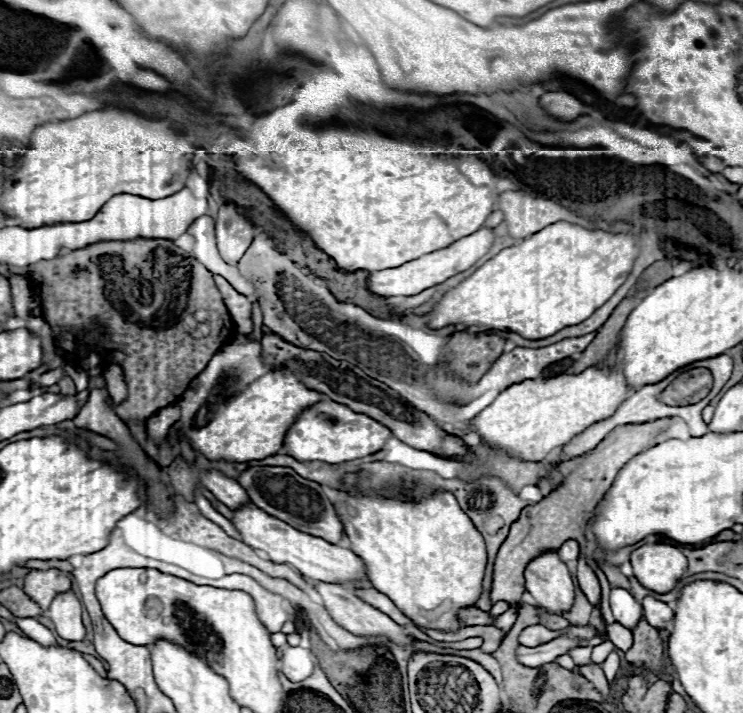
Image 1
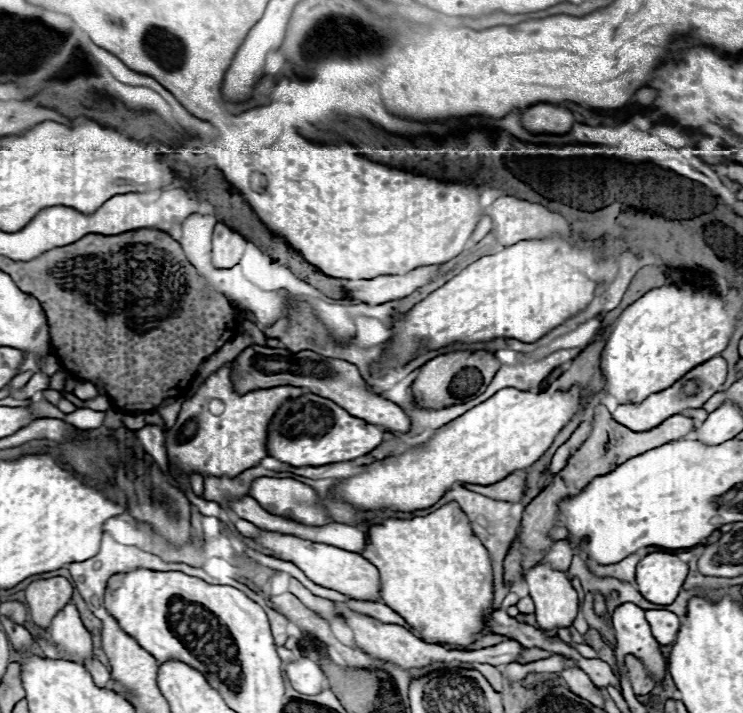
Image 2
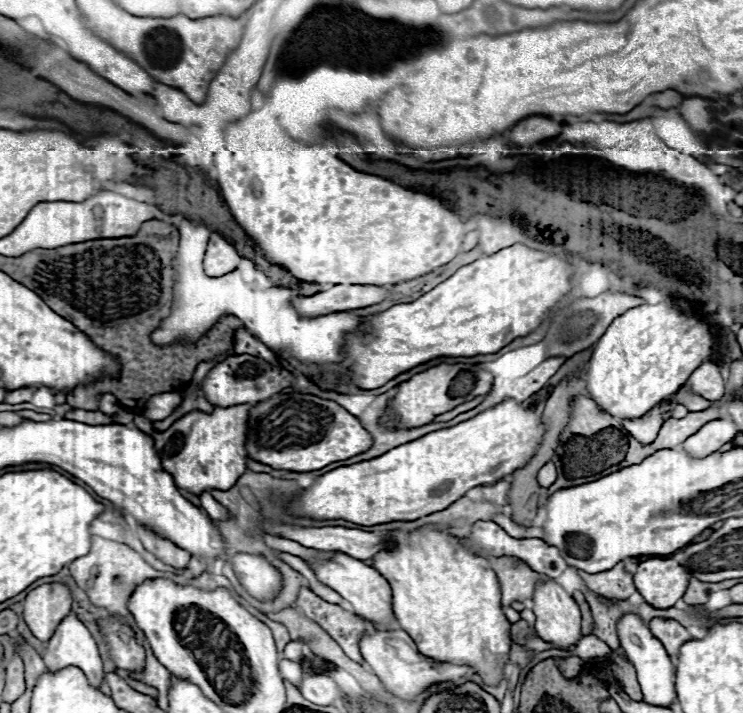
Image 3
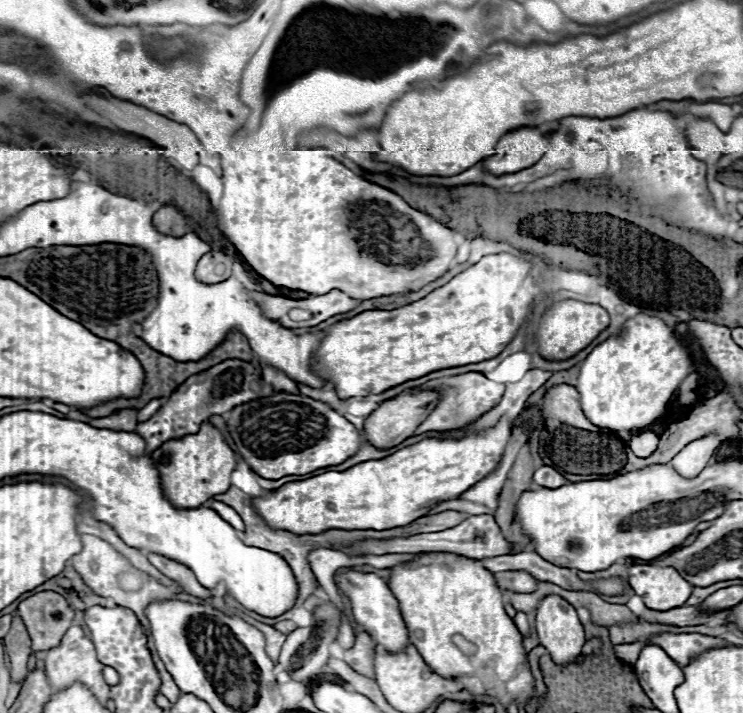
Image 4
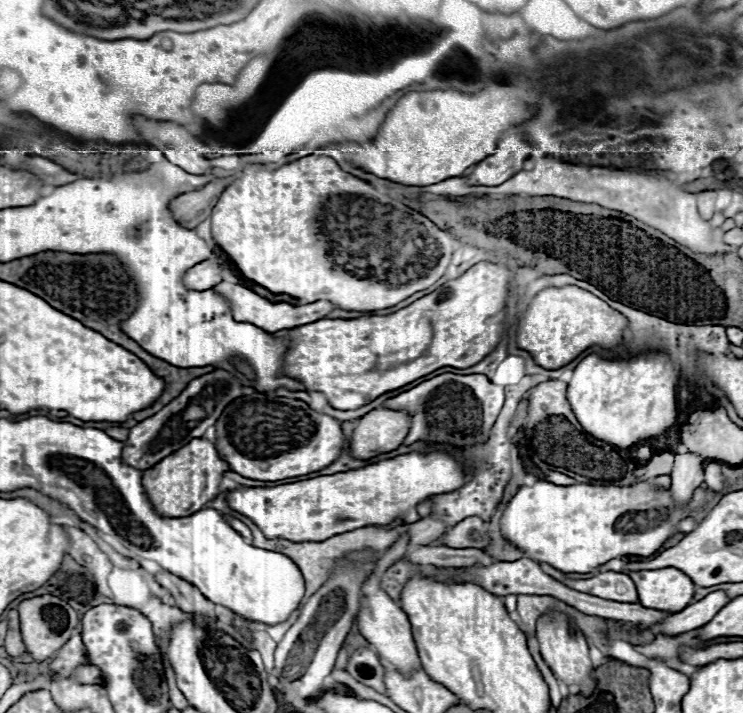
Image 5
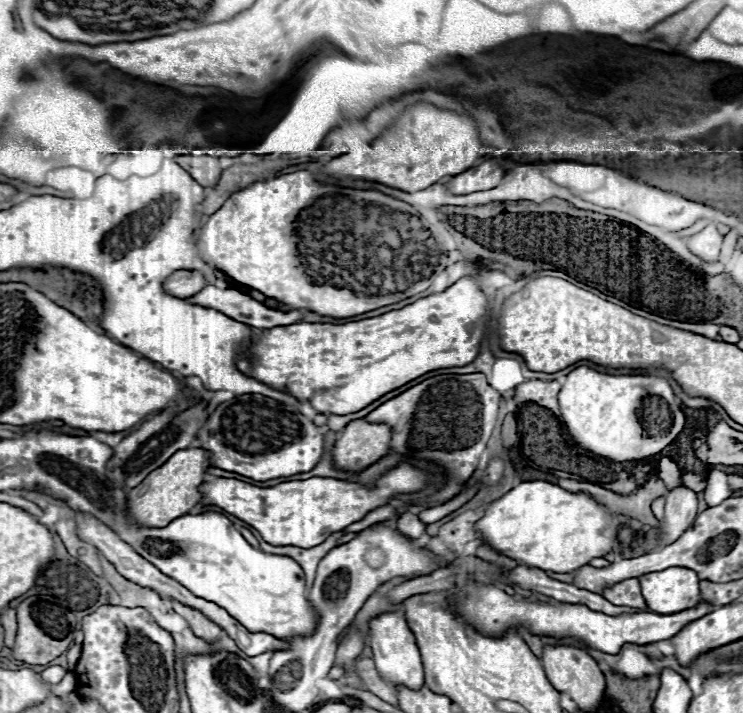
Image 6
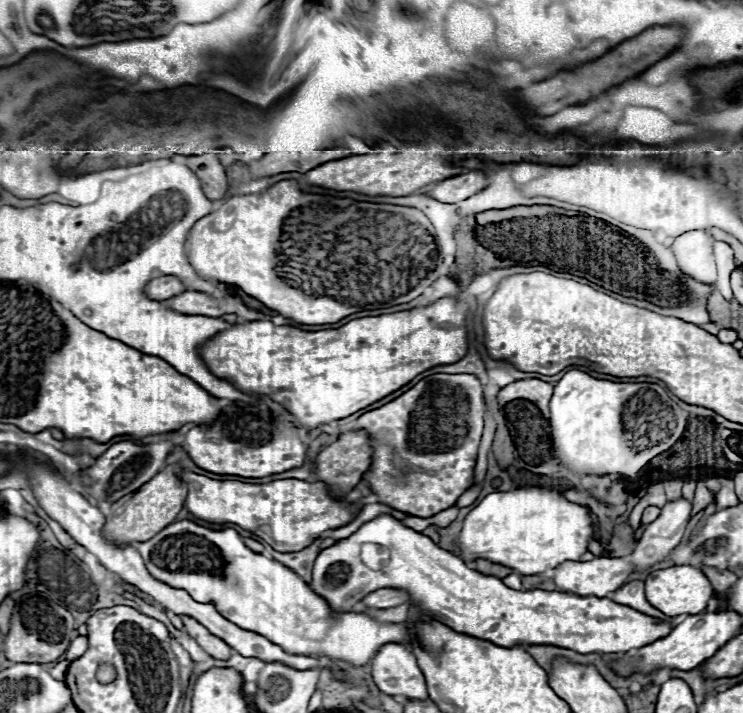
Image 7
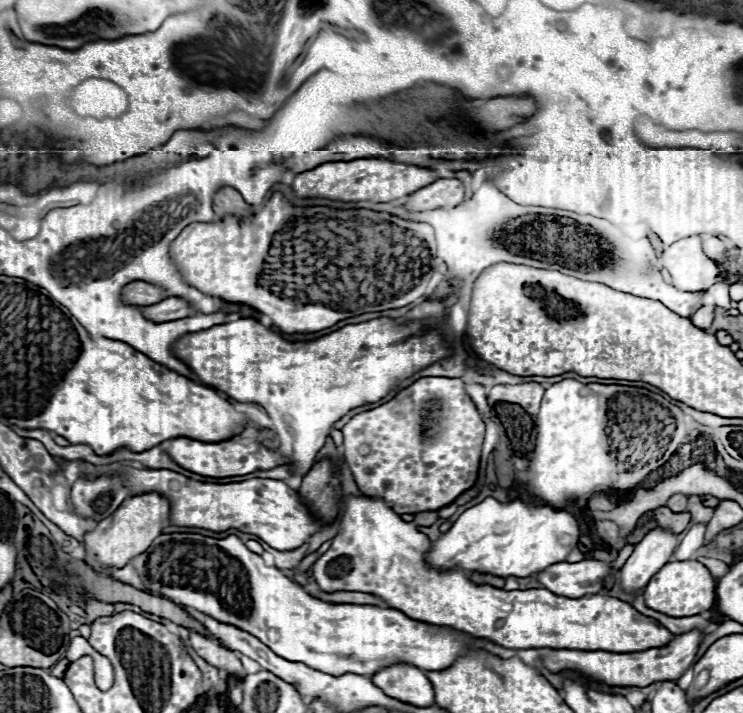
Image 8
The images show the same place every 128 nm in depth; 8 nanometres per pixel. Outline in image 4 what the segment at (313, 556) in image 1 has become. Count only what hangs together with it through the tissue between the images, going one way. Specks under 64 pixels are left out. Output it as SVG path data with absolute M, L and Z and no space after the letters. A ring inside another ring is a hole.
M344 572L336 578L338 582L338 588L350 598L352 602L352 612L354 612L354 618L358 622L358 626L364 630L364 632L370 632L376 640L376 644L380 648L384 648L386 652L390 654L398 654L398 652L404 652L406 646L410 644L408 640L408 632L406 632L406 624L402 620L402 612L398 608L398 600L394 598L394 594L390 592L388 584L374 572Z

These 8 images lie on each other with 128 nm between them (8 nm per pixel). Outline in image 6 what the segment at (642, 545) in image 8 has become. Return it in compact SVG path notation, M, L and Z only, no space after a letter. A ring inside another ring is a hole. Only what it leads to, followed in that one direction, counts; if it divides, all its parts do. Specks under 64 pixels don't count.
M678 486L668 492L664 520L662 520L662 526L658 526L658 546L656 548L672 544L674 540L678 540L678 536L682 536L682 532L686 532L686 528L690 528L690 524L694 522L698 514L696 506L698 506L696 492L684 486Z

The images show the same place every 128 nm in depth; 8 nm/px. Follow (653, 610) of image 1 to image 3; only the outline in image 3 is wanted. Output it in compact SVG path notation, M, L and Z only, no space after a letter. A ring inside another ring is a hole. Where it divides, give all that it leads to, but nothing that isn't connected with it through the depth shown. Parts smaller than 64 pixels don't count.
M654 618L650 622L650 632L654 634L654 638L658 638L666 652L670 656L678 656L678 648L682 644L686 644L686 640L692 640L690 632L686 628L682 628L678 622L674 620L662 620L662 618Z

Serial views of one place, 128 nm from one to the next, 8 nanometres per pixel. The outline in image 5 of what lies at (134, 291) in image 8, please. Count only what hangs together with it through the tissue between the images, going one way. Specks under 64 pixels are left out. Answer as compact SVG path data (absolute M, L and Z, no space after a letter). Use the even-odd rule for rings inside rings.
M210 258L206 262L200 262L200 264L192 266L186 272L186 276L182 278L182 282L186 284L186 288L194 288L198 292L210 290L218 282L222 282L222 270L224 270L224 266L216 258Z

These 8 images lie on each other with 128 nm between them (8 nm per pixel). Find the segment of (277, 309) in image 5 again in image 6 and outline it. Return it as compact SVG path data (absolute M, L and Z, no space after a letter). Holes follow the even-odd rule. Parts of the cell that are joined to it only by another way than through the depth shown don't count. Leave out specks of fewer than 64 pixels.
M206 286L198 294L188 296L186 300L190 300L190 304L202 304L204 308L214 308L254 328L274 328L274 326L294 324L308 314L304 310L292 310L292 312L272 310L252 300L248 294L242 294L238 290L228 290L228 288L220 290L216 286Z

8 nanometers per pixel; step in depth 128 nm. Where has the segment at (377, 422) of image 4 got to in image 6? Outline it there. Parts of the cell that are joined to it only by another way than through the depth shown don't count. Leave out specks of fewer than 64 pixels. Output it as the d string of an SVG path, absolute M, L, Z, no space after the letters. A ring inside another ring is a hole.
M352 420L332 448L332 464L336 470L358 474L378 462L388 452L390 428L386 424L370 424Z

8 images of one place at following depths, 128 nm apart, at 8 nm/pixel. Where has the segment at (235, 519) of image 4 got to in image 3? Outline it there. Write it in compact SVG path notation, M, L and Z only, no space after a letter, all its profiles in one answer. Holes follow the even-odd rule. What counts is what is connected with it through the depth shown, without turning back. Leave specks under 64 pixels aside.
M204 492L204 494L200 496L200 506L208 512L208 516L210 516L212 520L228 520L228 518L230 518L230 514L226 512L226 508L222 508L222 504L218 504L208 492Z

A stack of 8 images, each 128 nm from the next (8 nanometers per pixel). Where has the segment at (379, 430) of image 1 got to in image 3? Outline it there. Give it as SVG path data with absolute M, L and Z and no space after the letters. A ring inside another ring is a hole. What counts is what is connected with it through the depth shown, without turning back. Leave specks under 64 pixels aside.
M278 394L250 408L244 448L248 456L274 470L314 472L332 462L348 460L372 446L362 424L332 400L312 394Z

